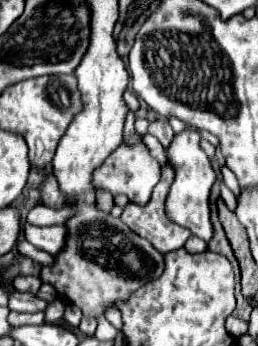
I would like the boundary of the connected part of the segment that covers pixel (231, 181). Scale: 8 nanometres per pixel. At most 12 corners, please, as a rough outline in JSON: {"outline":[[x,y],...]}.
{"outline":[[222,166],[223,182],[237,198],[240,187],[235,174]]}

